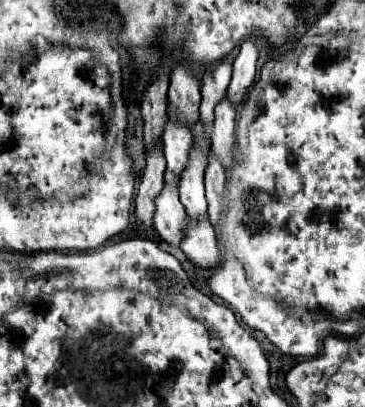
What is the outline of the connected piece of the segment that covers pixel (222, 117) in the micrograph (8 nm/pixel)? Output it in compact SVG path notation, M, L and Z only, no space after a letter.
M224 98L222 104L218 104L216 108L210 140L216 156L222 160L226 168L232 164L232 156L234 156L234 118L236 118L236 110L230 108L230 100Z

